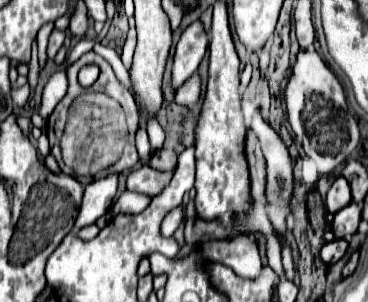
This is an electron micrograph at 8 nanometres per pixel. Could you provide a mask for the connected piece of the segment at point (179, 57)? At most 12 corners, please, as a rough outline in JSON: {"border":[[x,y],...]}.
{"border":[[201,21],[175,45],[171,87],[177,91],[207,49]]}

